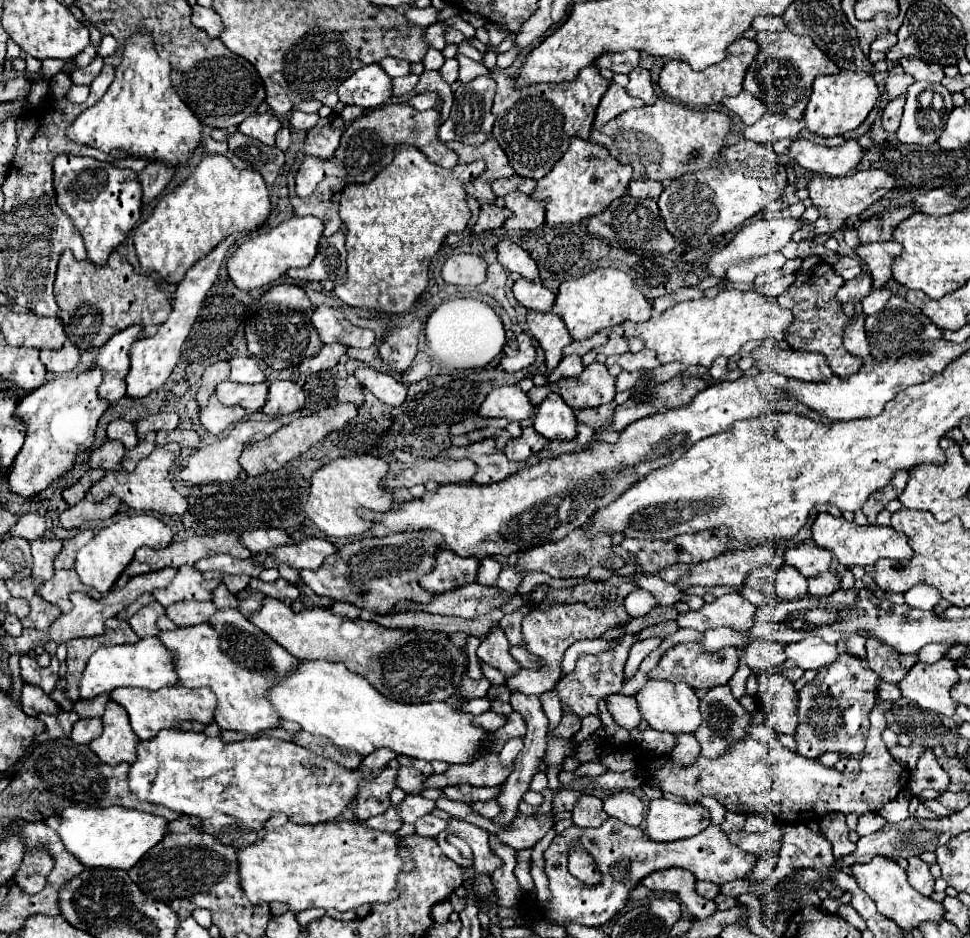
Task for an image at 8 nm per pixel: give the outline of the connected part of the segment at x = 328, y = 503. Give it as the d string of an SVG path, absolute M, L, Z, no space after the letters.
M363 455L363 457L345 457L335 459L315 471L311 479L311 495L307 499L305 511L307 517L325 533L331 537L353 537L363 535L371 529L371 521L357 515L357 509L371 509L385 513L393 507L395 497L391 491L383 487L383 475L387 475L389 465L383 459Z

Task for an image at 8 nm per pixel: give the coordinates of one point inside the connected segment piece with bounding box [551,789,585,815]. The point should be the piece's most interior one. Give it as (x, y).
(565, 800)

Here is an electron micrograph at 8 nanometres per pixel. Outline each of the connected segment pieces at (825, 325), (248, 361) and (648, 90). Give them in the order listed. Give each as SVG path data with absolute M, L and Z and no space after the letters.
M819 263L811 271L801 273L793 285L787 289L787 293L781 293L777 297L779 305L793 311L793 323L785 335L785 341L791 345L791 349L801 349L809 353L821 353L827 357L827 365L831 367L833 375L837 377L849 377L857 373L867 361L853 357L843 349L843 325L847 323L845 313L841 311L839 301L835 299L837 289L843 285L843 279L835 275L833 267L829 263Z
M233 357L229 379L235 383L263 383L265 375L253 357Z
M635 67L631 73L629 73L629 83L627 83L627 93L631 97L639 97L645 101L645 105L653 105L657 95L653 91L653 85L651 85L651 75L647 69L643 67Z

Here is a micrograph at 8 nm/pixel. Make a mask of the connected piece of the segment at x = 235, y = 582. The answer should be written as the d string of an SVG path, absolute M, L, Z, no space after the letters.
M223 575L221 581L227 585L227 589L229 589L233 595L237 595L239 591L243 591L243 589L249 585L251 577L247 577L247 575Z

